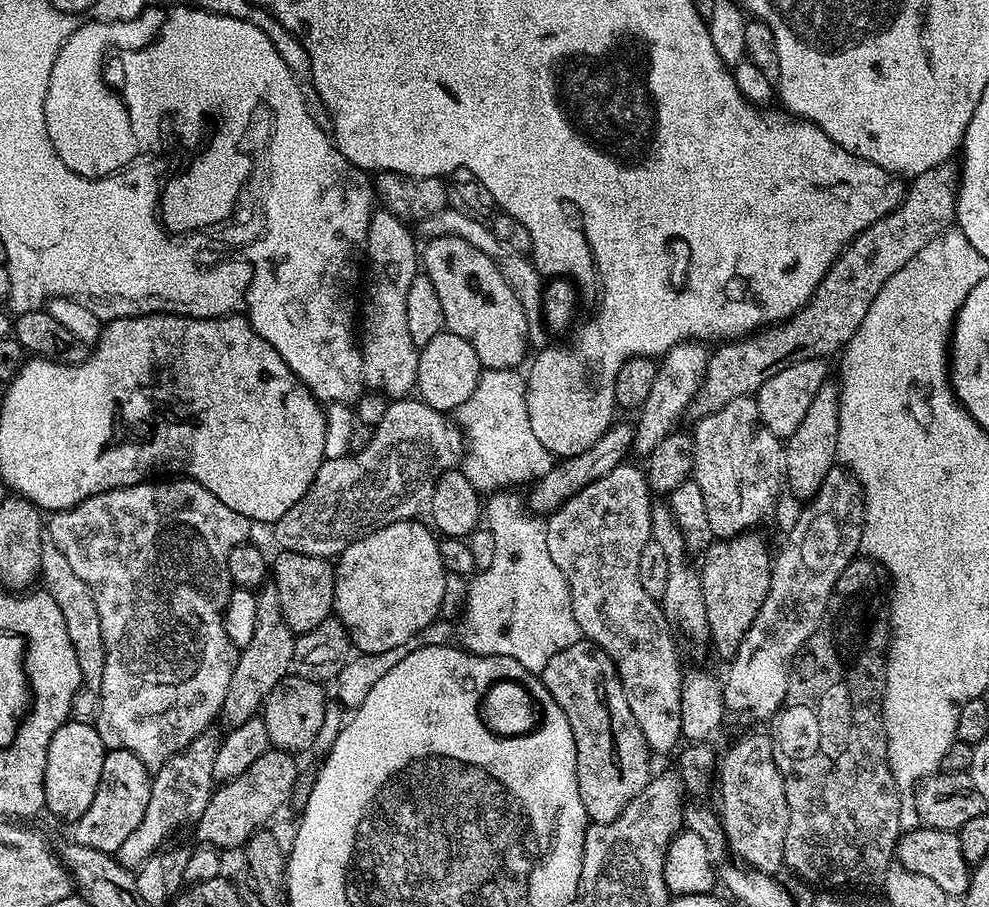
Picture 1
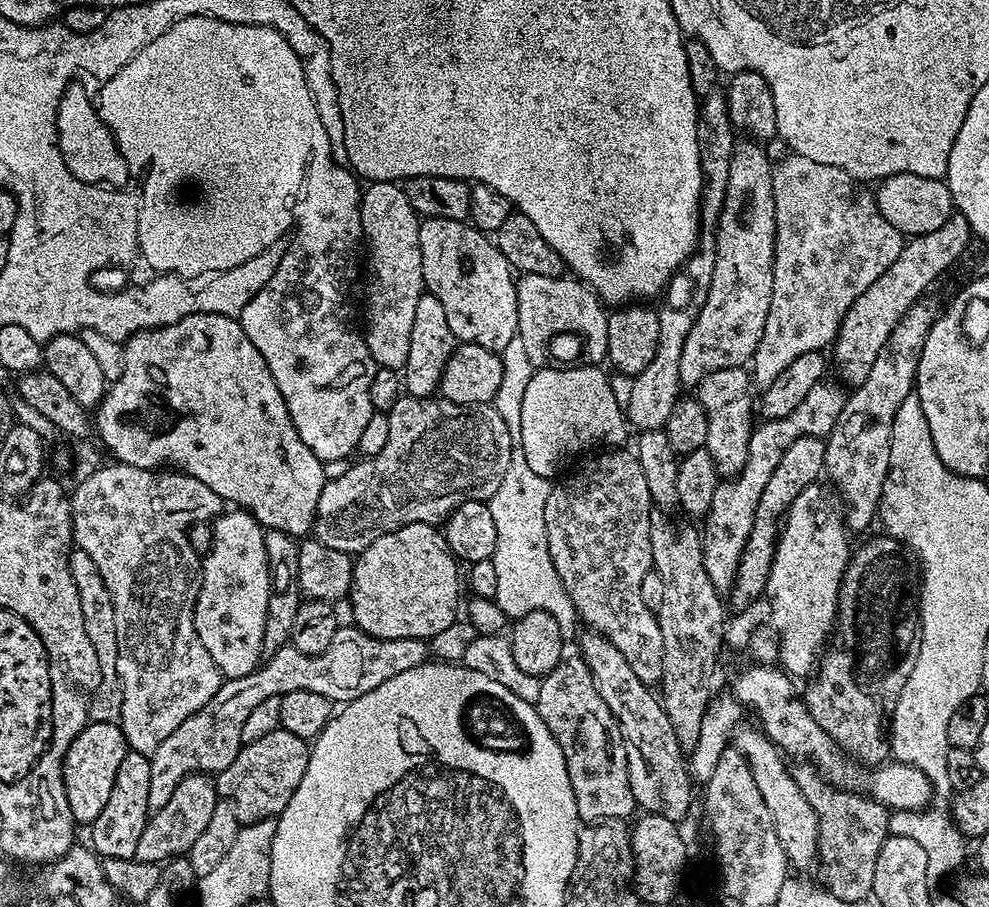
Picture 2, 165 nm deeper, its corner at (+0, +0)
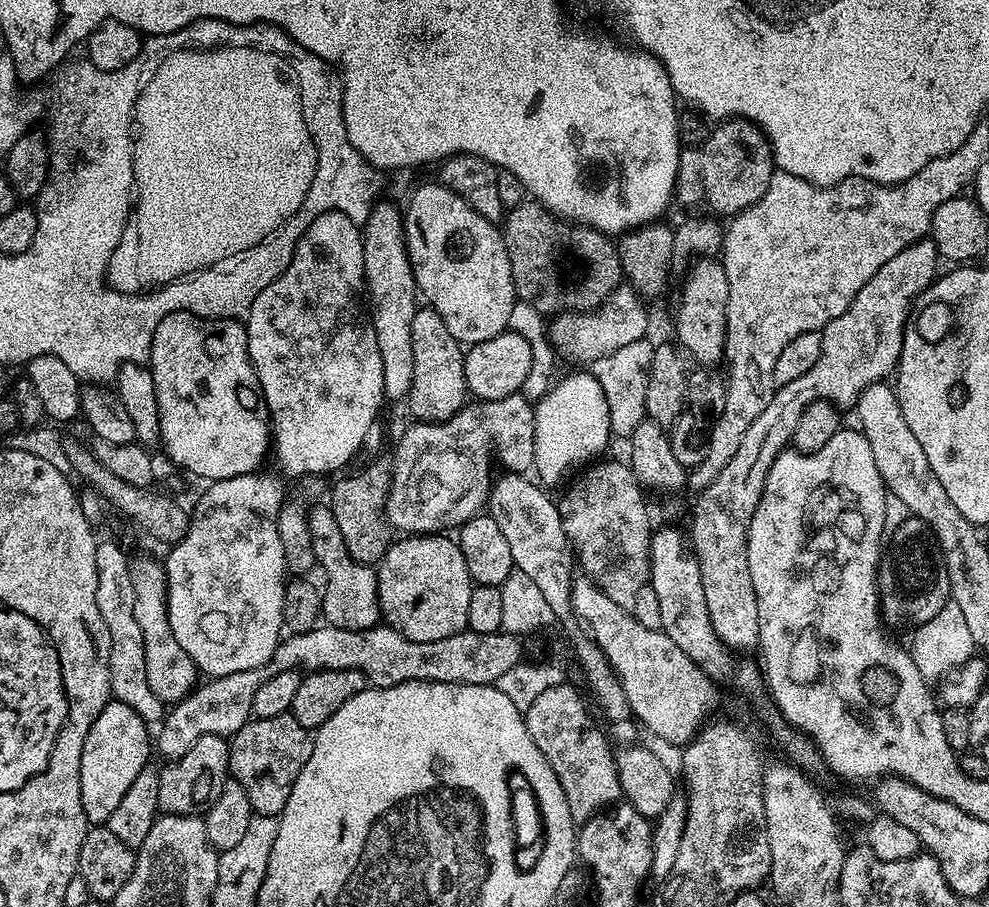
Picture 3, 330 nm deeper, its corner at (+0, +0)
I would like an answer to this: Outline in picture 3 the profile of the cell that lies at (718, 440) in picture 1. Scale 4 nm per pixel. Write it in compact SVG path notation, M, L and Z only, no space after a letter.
M700 258L695 261L696 264L692 269L688 272L688 281L685 282L684 285L680 288L680 305L676 308L676 336L675 339L678 341L679 347L681 349L688 348L687 355L697 361L695 362L700 366L716 366L712 364L721 363L724 360L724 335L726 334L726 330L728 329L728 279L726 278L726 274L724 273L724 265L723 263L717 262L715 264L715 259L712 258Z

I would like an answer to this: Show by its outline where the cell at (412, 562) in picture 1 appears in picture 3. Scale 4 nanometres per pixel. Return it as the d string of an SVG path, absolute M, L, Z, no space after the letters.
M408 534L403 538L397 539L388 545L383 560L378 565L376 573L376 593L378 594L378 602L380 603L380 614L383 623L394 631L400 632L406 638L410 638L414 642L438 642L438 638L450 638L454 634L465 631L467 629L467 611L469 609L470 596L473 590L473 582L470 574L466 570L466 562L464 555L460 549L459 543L455 539L447 540L444 534Z

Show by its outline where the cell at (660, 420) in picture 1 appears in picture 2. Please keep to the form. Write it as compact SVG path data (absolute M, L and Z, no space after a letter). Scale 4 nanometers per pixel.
M754 140L741 141L735 151L732 152L730 162L730 179L727 183L726 202L723 203L723 210L720 212L719 222L717 224L716 254L713 277L710 282L710 289L707 291L706 300L700 307L699 314L696 315L694 326L690 328L690 333L686 336L685 345L682 348L682 357L679 363L679 378L683 387L697 387L701 381L710 373L716 373L718 370L738 368L747 365L757 350L757 346L762 340L762 333L765 330L766 316L769 314L771 295L773 294L773 252L776 249L776 211L774 210L774 192L773 192L773 163L764 152L763 145Z

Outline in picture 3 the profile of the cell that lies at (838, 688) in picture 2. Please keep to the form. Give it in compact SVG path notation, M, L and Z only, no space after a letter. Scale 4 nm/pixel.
M914 515L907 519L893 532L891 529L883 545L880 567L876 569L876 590L880 593L881 617L889 625L919 626L934 618L950 603L950 578L946 574L940 545L928 523Z

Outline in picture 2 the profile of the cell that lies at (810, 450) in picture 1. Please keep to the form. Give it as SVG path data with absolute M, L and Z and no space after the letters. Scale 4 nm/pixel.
M954 212L947 220L946 224L928 234L911 237L904 245L902 254L894 260L893 266L882 274L854 298L850 310L842 318L840 329L836 332L836 339L830 348L830 356L836 359L836 372L839 383L854 389L862 382L866 382L866 377L870 374L870 369L874 367L874 358L878 358L878 350L886 346L886 338L894 330L894 326L914 306L914 302L929 291L928 286L932 285L948 268L952 267L956 260L965 252L969 242L972 242L971 228L965 216Z

